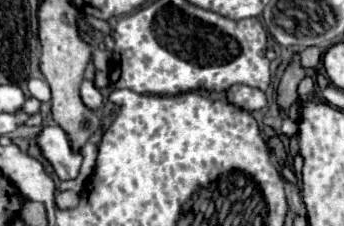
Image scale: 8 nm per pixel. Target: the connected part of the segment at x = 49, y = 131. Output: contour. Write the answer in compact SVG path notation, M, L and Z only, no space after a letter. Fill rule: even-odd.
M45 126L37 136L35 144L41 154L49 160L59 180L73 180L79 174L83 156L71 150L71 142L67 142L67 134L59 126Z

